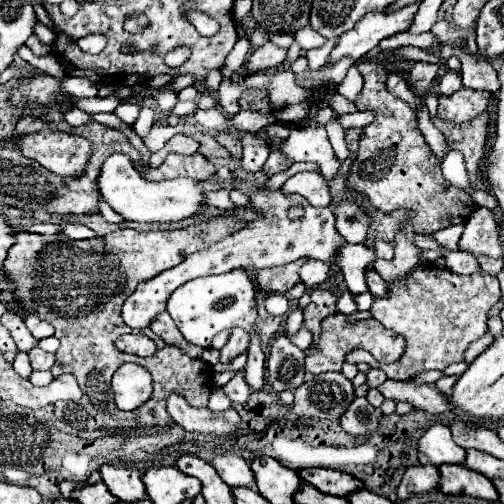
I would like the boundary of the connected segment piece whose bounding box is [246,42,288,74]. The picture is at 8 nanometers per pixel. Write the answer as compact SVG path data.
M266 42L264 46L256 48L246 64L246 70L248 74L252 72L258 72L258 70L264 70L264 68L270 68L270 66L278 66L284 60L286 60L286 48L278 48L276 44L272 42Z

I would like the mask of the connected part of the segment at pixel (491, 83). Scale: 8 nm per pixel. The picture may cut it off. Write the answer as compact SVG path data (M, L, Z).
M464 48L464 54L460 56L462 62L462 80L466 88L480 88L488 92L496 92L500 88L500 82L496 78L496 70L490 62L478 60L476 54L472 54L468 48Z

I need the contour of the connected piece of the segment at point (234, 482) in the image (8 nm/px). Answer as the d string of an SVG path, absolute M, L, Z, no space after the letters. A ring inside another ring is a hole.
M222 454L212 458L212 466L228 486L244 486L256 490L256 482L252 480L252 470L248 466L248 460L234 454Z

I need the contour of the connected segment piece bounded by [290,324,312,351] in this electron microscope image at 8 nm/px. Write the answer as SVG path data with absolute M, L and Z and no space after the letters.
M302 324L302 328L290 336L292 343L298 346L301 350L306 350L312 342L312 332Z

